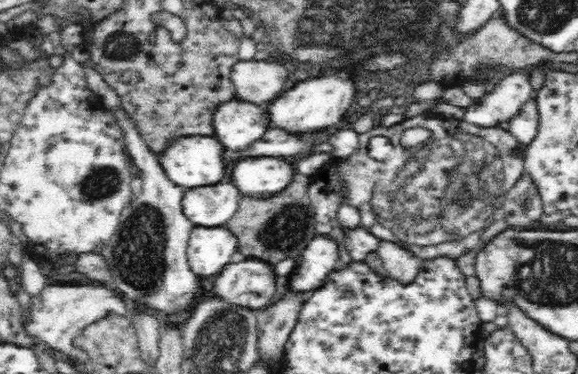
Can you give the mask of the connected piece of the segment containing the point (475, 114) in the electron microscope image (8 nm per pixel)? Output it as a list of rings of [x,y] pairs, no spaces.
[[[512,73],[503,78],[494,89],[478,102],[473,102],[465,108],[464,120],[469,126],[493,127],[495,123],[508,121],[521,111],[524,103],[533,99],[534,89],[529,82],[527,73]]]

